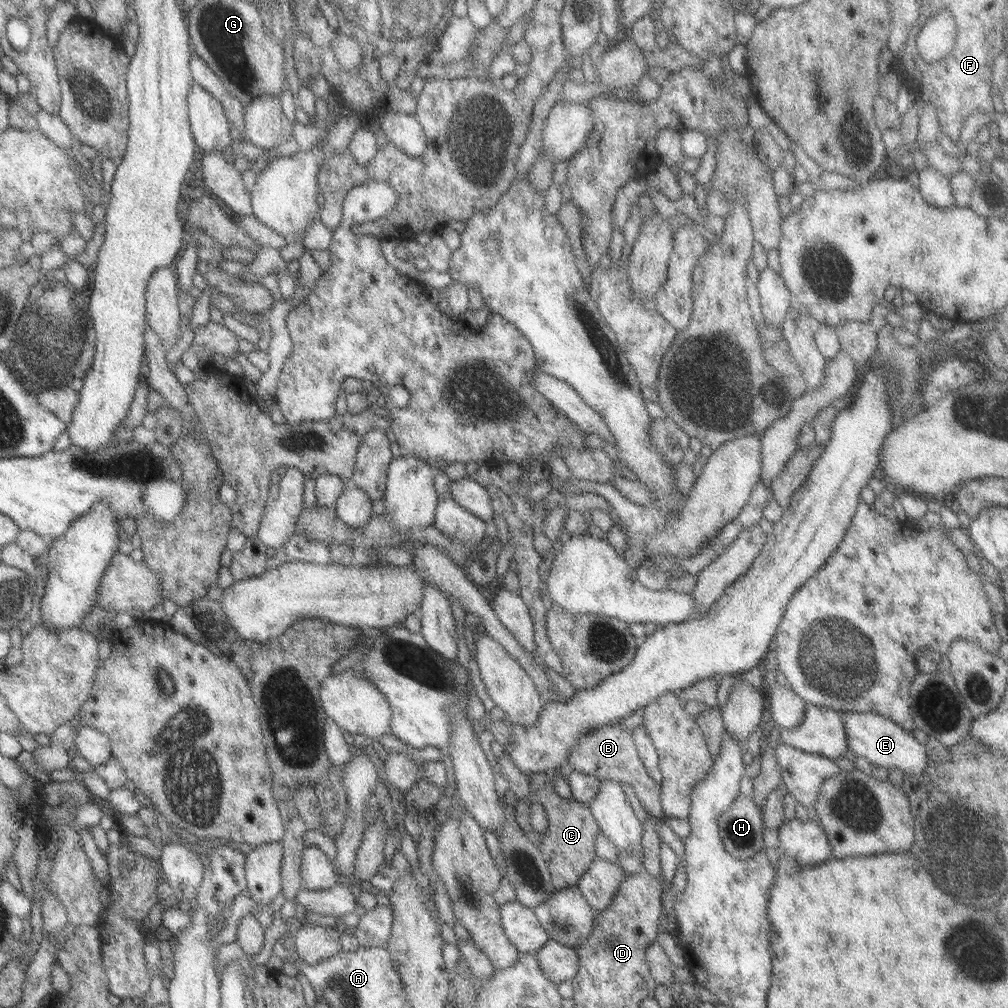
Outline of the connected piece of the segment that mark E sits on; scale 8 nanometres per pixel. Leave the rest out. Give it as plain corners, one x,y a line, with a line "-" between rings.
840,712
848,748
858,758
868,760
875,768
896,768
904,774
920,774
927,767
927,748
912,732
875,712

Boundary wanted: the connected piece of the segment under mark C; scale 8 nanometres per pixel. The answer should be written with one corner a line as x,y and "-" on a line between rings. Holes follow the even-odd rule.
536,773
531,777
531,789
525,799
516,801
514,806
514,820
516,826
522,830
524,838
534,842
540,850
551,875
551,882
556,891
570,889
579,883
590,864
595,860
595,839
599,835
599,828
592,817
588,803
579,803
562,798
554,791
554,782
547,773
-
541,804
546,810
548,829
546,833
537,834
530,823
530,805

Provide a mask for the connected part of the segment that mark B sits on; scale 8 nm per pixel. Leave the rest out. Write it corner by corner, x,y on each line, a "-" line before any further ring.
618,724
598,727
594,732
587,732
576,739
568,751
562,769
587,774
600,780
616,780
630,784
650,818
666,819
661,805
661,786
647,773
638,756
631,732

